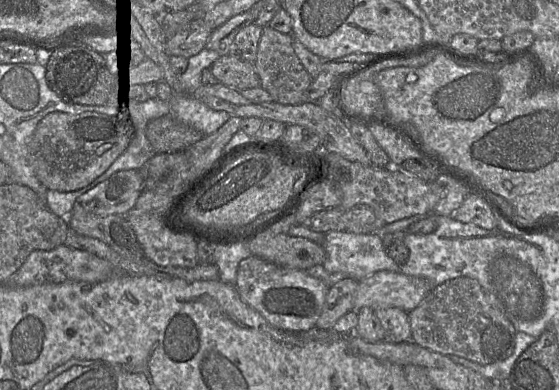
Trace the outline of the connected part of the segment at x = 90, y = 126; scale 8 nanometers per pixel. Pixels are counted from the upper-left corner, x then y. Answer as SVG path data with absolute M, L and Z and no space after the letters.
M59 111L51 112L40 120L30 139L30 165L36 177L47 189L60 192L79 190L109 168L127 149L133 135L131 123L117 116L96 111L85 111L74 115Z

